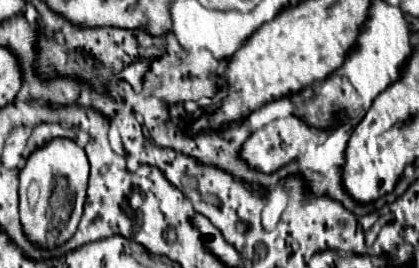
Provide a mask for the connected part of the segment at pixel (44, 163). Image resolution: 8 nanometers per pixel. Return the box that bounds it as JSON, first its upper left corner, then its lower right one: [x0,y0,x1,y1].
[20,139,88,247]

